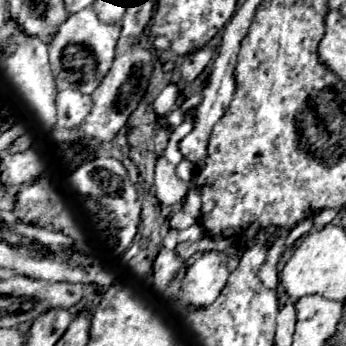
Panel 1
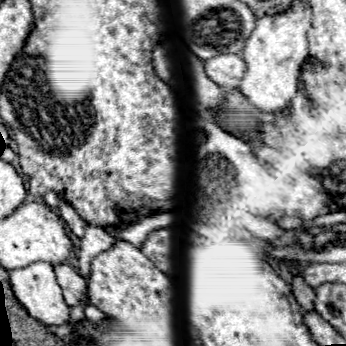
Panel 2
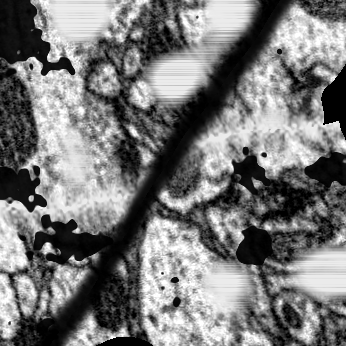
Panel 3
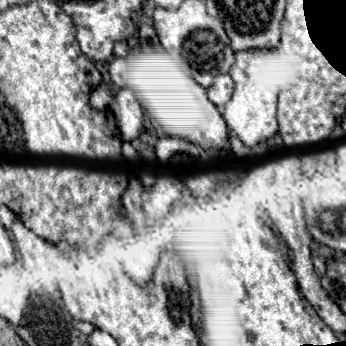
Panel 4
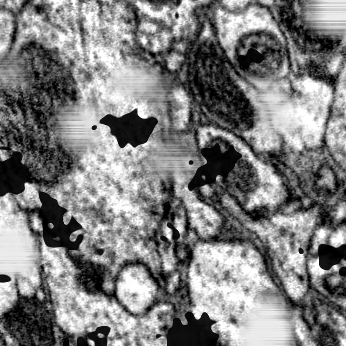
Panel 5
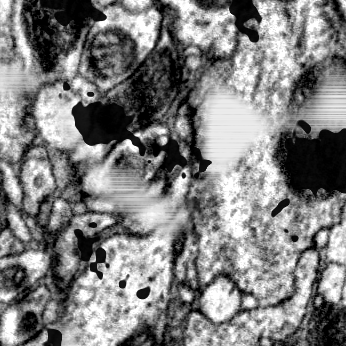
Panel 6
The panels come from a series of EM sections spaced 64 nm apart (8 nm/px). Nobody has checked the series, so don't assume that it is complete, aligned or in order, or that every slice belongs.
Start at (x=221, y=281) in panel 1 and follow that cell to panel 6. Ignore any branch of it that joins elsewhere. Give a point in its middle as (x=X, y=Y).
(x=220, y=301)

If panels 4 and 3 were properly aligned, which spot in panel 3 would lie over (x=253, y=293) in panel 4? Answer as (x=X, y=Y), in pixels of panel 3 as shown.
(x=193, y=299)

